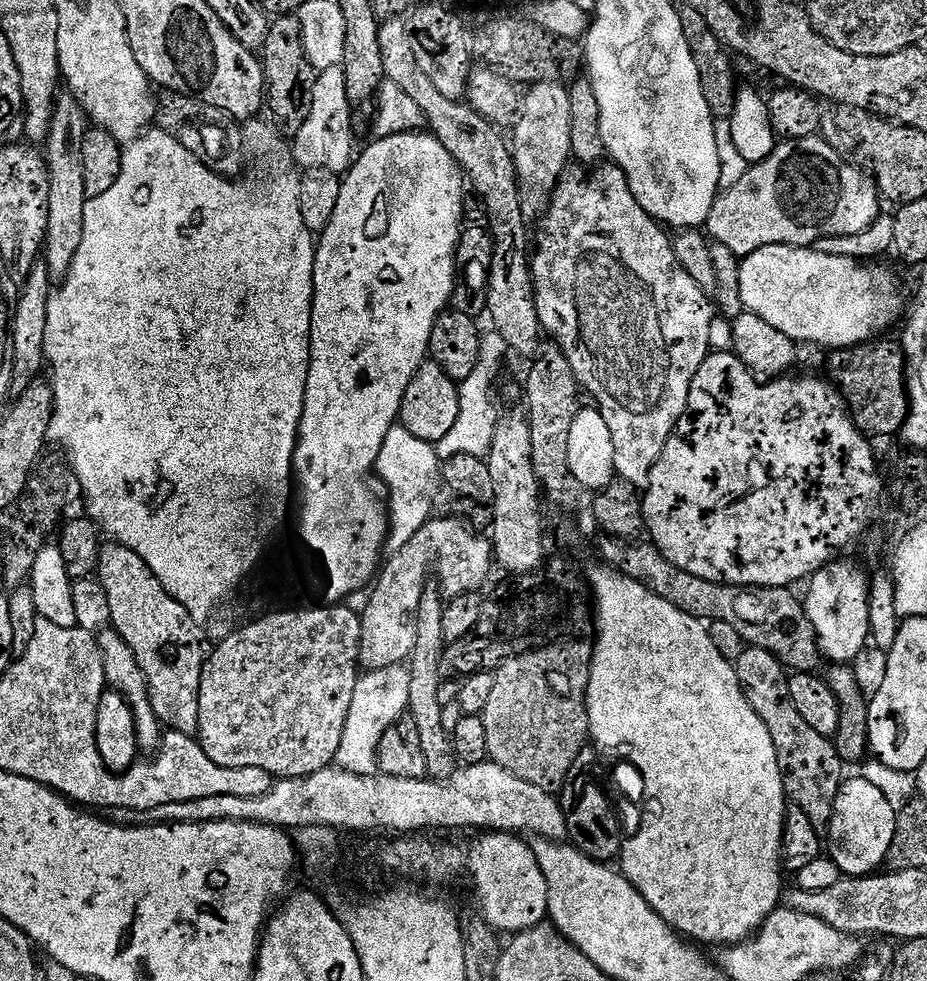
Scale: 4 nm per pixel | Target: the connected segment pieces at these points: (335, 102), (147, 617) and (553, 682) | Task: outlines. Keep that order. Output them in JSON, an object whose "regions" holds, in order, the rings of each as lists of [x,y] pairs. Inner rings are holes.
{"regions":[[[[343,67],[331,68],[317,75],[314,82],[314,102],[310,102],[310,118],[291,141],[292,156],[301,169],[330,170],[347,173],[352,167],[352,116],[354,109],[346,94],[346,78]]],[[[105,543],[100,549],[96,576],[110,601],[111,627],[134,650],[134,658],[146,674],[150,706],[154,706],[161,725],[187,736],[198,733],[198,694],[206,659],[206,647],[200,641],[201,625],[190,618],[190,610],[182,602],[166,594],[150,566],[126,546]]],[[[568,638],[507,660],[495,671],[494,690],[483,715],[488,760],[502,766],[502,770],[510,770],[510,774],[522,778],[522,782],[530,782],[553,794],[563,792],[570,766],[574,766],[578,754],[590,740],[587,699],[593,645],[584,643],[588,642],[580,638]]]]}

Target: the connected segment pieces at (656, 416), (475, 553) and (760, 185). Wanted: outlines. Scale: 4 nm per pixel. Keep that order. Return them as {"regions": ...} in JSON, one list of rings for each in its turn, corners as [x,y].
{"regions":[[[[611,162],[601,163],[599,166],[593,167],[592,172],[587,176],[585,169],[580,166],[569,167],[562,174],[562,178],[556,184],[556,191],[552,193],[552,203],[548,205],[548,211],[544,213],[542,219],[539,221],[540,233],[535,233],[534,236],[534,251],[530,256],[530,263],[532,265],[532,285],[536,291],[536,309],[538,310],[538,318],[540,319],[541,329],[545,333],[548,332],[553,336],[555,347],[561,348],[564,351],[564,357],[570,362],[570,370],[574,370],[576,375],[576,382],[580,385],[585,393],[588,392],[593,396],[595,407],[599,408],[602,418],[606,418],[606,426],[610,426],[610,438],[614,442],[614,466],[616,467],[616,474],[619,479],[630,482],[635,488],[643,489],[650,478],[650,470],[654,470],[654,466],[658,462],[658,458],[662,454],[662,450],[666,450],[666,442],[671,438],[672,433],[675,432],[680,419],[684,417],[684,411],[688,408],[688,399],[690,398],[690,386],[694,382],[694,374],[698,374],[698,370],[702,366],[702,362],[710,355],[712,344],[712,312],[714,316],[714,304],[710,299],[709,293],[702,291],[698,286],[698,282],[694,282],[694,278],[690,278],[690,274],[686,274],[686,270],[682,270],[682,266],[678,262],[678,258],[674,258],[674,250],[672,249],[673,237],[652,217],[646,214],[646,210],[642,210],[642,206],[638,206],[638,198],[634,198],[634,194],[630,190],[630,186],[626,182],[626,174],[619,168],[618,165]]],[[[429,520],[418,534],[414,534],[414,538],[410,538],[410,542],[406,542],[406,546],[402,546],[402,550],[389,558],[375,577],[368,605],[360,612],[360,668],[369,673],[403,665],[411,657],[414,638],[418,638],[418,602],[422,602],[422,594],[429,587],[428,571],[435,560],[443,595],[448,598],[480,592],[494,569],[491,539],[487,535],[479,536],[460,520]]],[[[823,136],[785,139],[770,158],[748,167],[741,180],[717,195],[706,232],[737,258],[766,246],[811,248],[831,236],[862,234],[882,215],[880,204],[876,181],[863,168],[843,160]]]]}

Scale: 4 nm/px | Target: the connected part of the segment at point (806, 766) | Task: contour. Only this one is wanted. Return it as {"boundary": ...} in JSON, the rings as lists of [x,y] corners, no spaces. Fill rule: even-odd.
{"boundary":[[[745,647],[742,658],[734,661],[738,682],[742,686],[742,694],[754,706],[758,718],[766,722],[766,730],[770,730],[770,738],[774,738],[774,750],[778,754],[778,766],[782,770],[785,797],[791,807],[802,810],[810,822],[814,822],[817,830],[827,830],[834,818],[835,798],[839,788],[846,779],[845,761],[840,759],[835,743],[829,737],[818,734],[811,728],[802,714],[790,702],[788,689],[789,673],[784,664],[761,648]]]}

